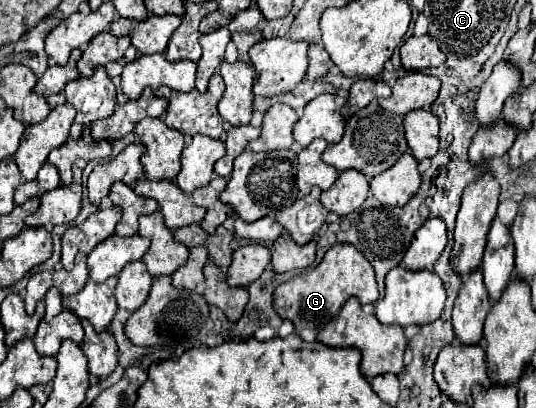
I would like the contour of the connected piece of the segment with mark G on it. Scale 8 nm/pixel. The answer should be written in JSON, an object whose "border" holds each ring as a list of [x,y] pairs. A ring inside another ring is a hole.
{"border":[[[336,244],[326,252],[324,260],[314,270],[306,274],[298,274],[274,290],[274,310],[282,318],[290,318],[294,322],[296,332],[304,328],[318,330],[326,322],[336,318],[342,304],[352,296],[356,296],[362,304],[368,302],[374,304],[378,300],[374,270],[372,264],[354,246]]]}

